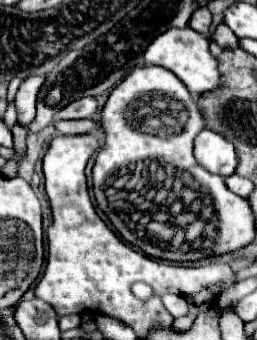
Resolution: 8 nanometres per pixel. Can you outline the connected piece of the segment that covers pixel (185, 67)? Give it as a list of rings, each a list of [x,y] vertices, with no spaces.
[[[190,26],[182,30],[166,30],[166,34],[160,34],[146,50],[144,54],[146,64],[164,66],[170,72],[174,72],[192,94],[204,94],[208,90],[214,90],[220,84],[220,74],[216,68],[214,56],[208,52],[208,38],[194,32]]]

